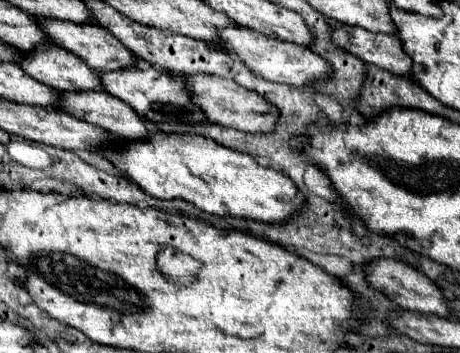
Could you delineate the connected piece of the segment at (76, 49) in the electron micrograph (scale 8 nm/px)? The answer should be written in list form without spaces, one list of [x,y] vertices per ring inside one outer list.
[[[41,18],[39,20],[43,30],[47,30],[49,38],[57,44],[63,46],[65,50],[71,50],[73,54],[79,54],[79,58],[83,58],[87,62],[87,66],[91,66],[93,70],[99,72],[109,72],[109,70],[127,70],[133,68],[135,62],[139,60],[125,44],[121,44],[109,30],[99,28],[97,24],[75,24],[75,22],[67,22],[67,20],[47,20]]]

